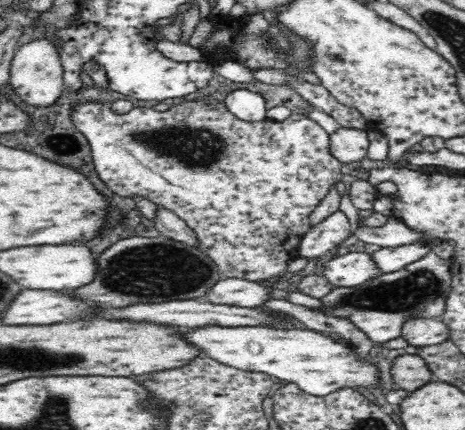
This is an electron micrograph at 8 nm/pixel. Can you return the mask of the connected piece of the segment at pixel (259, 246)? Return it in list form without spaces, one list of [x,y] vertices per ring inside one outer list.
[[[210,99],[212,106],[205,106],[201,100],[184,102],[180,106],[170,108],[168,112],[156,112],[152,108],[134,108],[127,114],[115,114],[108,104],[80,104],[72,112],[72,120],[75,127],[88,139],[88,144],[92,148],[92,160],[96,166],[96,172],[100,180],[110,186],[112,192],[124,198],[136,197],[146,198],[150,202],[164,207],[168,211],[178,215],[197,234],[200,251],[208,255],[218,266],[220,274],[228,278],[238,278],[242,280],[256,281],[262,278],[272,278],[272,276],[282,276],[286,274],[286,263],[296,257],[300,241],[310,230],[310,214],[324,200],[329,190],[340,181],[340,168],[342,163],[328,153],[329,134],[324,131],[314,120],[303,114],[291,114],[285,120],[278,122],[266,119],[258,122],[242,121],[230,111],[222,102]]]

